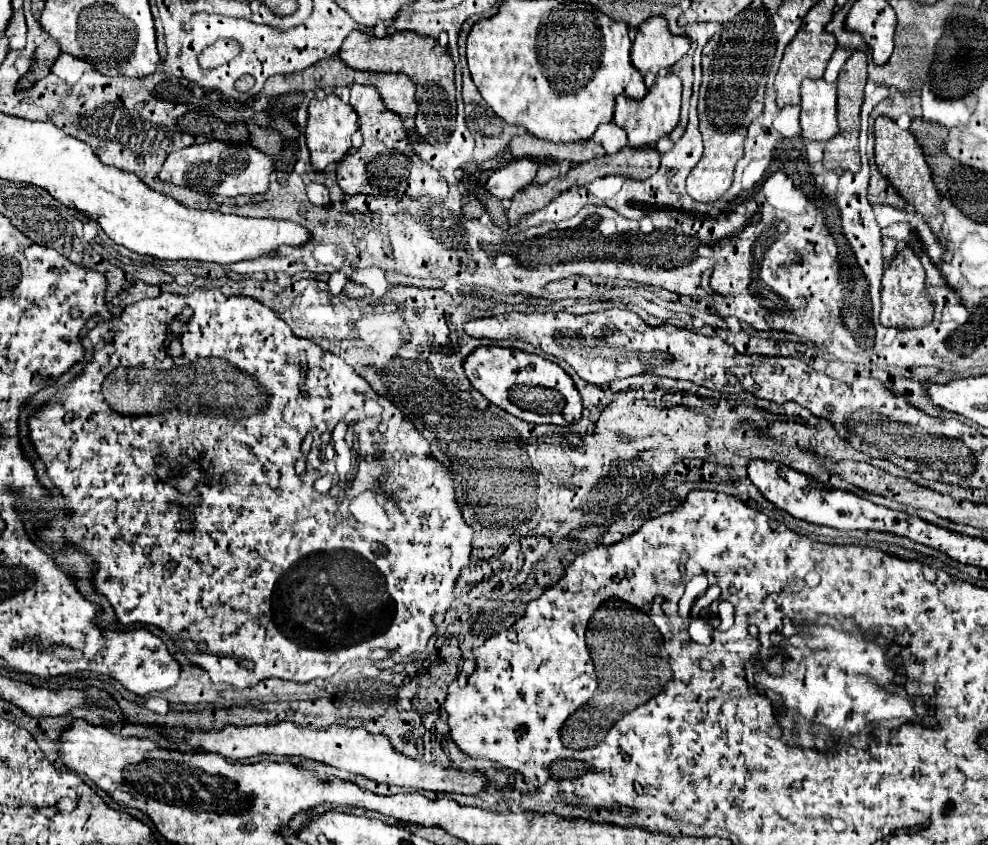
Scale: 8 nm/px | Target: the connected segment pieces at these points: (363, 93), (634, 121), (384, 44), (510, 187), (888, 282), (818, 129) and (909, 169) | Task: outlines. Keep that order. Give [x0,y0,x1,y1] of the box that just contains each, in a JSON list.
[[350,85,412,151],[614,71,682,147],[340,31,456,103],[486,159,538,199],[880,245,932,327],[800,79,838,141],[874,117,946,247]]

